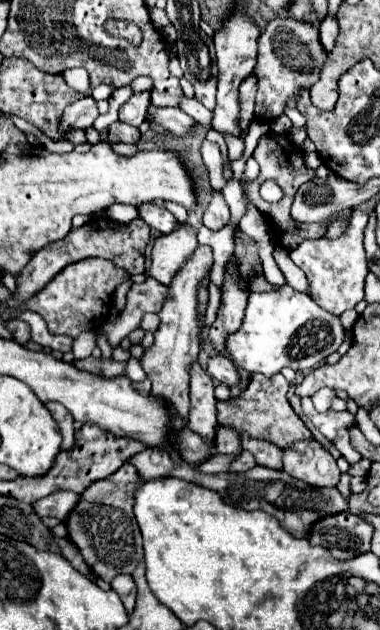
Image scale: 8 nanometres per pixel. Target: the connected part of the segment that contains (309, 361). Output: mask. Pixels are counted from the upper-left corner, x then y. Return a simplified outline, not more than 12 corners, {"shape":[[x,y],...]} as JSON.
{"shape":[[288,284],[250,294],[226,356],[246,372],[316,368],[344,330]]}

